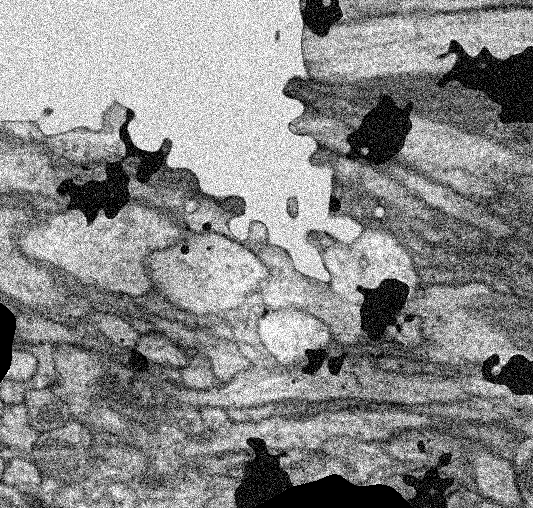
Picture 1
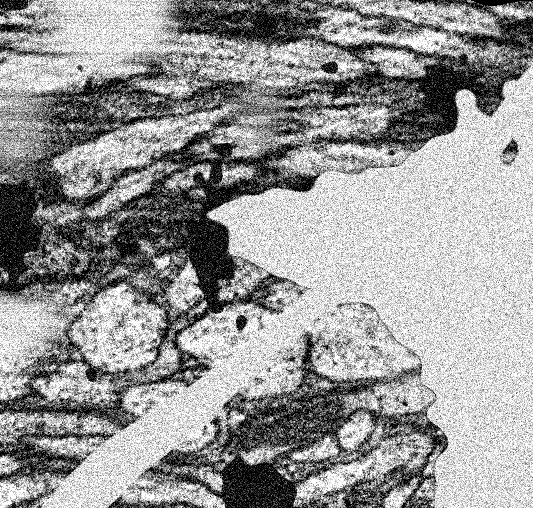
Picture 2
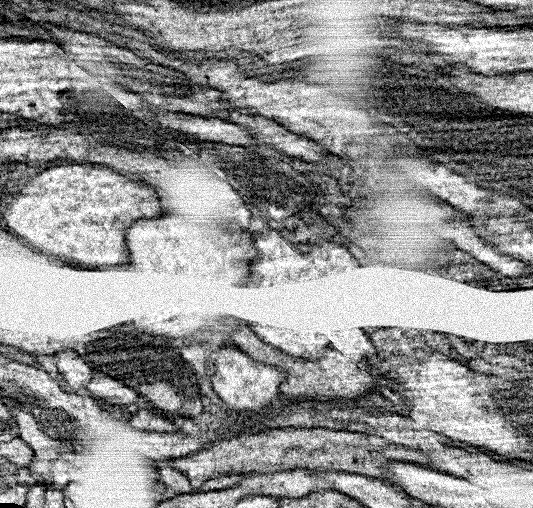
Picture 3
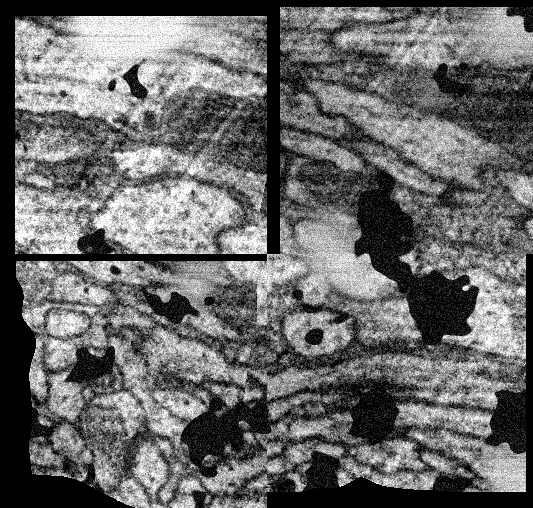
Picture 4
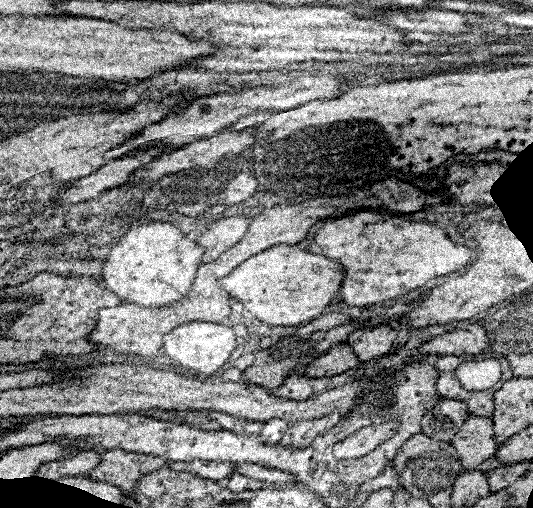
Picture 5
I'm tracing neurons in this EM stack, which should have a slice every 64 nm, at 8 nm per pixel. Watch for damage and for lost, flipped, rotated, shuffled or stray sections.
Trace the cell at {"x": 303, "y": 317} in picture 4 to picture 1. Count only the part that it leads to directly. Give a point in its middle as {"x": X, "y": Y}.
{"x": 288, "y": 333}

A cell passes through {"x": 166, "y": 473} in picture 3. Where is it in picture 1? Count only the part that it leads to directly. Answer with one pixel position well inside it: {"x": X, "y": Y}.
{"x": 212, "y": 418}

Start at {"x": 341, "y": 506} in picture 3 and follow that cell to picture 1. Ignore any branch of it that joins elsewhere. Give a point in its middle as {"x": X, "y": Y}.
{"x": 363, "y": 459}

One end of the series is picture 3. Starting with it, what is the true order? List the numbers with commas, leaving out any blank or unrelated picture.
3, 2, 4, 5, 1

